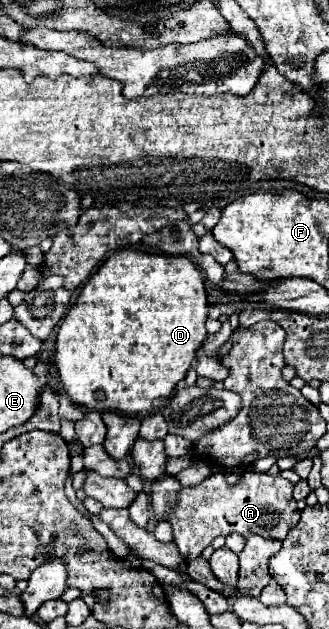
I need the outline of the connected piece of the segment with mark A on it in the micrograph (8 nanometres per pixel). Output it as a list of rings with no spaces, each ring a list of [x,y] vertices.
[[[244,470],[234,486],[224,480],[224,474],[212,474],[200,484],[182,486],[176,506],[164,516],[164,520],[172,524],[174,544],[180,548],[180,554],[192,560],[198,558],[216,536],[228,536],[232,532],[242,534],[244,538],[258,534],[270,540],[284,540],[298,524],[300,510],[292,498],[292,482],[282,476]]]

